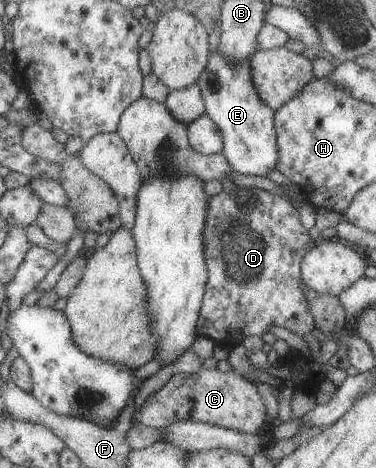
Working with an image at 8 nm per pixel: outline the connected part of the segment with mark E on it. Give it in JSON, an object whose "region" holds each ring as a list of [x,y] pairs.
{"region":[[[218,50],[207,55],[206,65],[197,79],[205,114],[220,132],[221,152],[230,167],[239,174],[264,176],[274,169],[278,157],[273,124],[274,111],[258,97],[251,80],[248,59],[231,64]]]}

